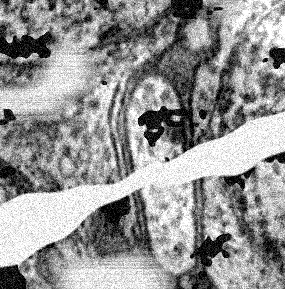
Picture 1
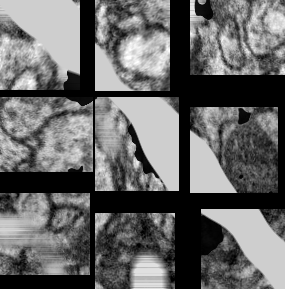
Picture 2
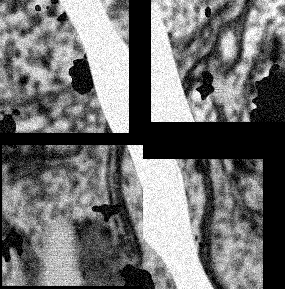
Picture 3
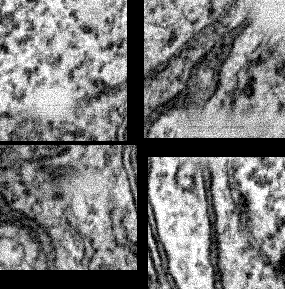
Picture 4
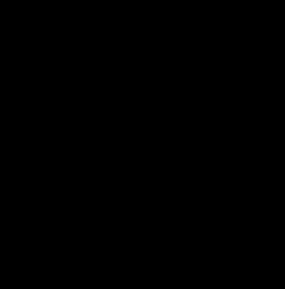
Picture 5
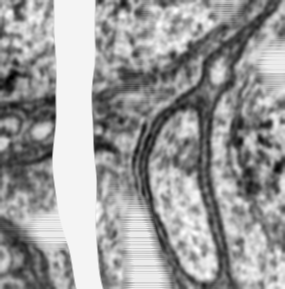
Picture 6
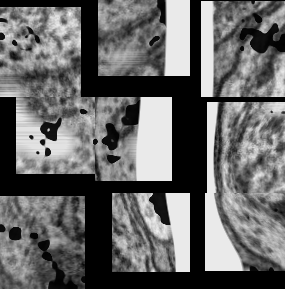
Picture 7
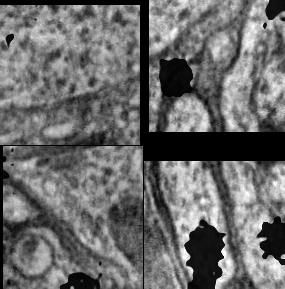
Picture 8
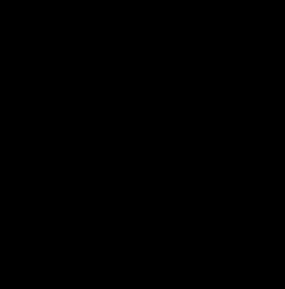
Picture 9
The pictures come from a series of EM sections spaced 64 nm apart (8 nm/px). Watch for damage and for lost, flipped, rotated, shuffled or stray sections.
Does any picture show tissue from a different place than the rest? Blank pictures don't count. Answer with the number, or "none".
2

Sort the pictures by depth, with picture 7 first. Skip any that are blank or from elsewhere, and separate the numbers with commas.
7, 4, 6, 1, 3, 8

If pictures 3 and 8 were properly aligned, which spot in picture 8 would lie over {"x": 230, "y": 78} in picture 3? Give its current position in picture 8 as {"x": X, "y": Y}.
{"x": 225, "y": 78}

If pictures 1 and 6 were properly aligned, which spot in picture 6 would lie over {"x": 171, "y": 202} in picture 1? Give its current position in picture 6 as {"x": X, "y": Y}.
{"x": 186, "y": 212}

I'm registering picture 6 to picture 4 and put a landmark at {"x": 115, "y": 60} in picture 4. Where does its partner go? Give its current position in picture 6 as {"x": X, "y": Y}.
{"x": 144, "y": 49}

